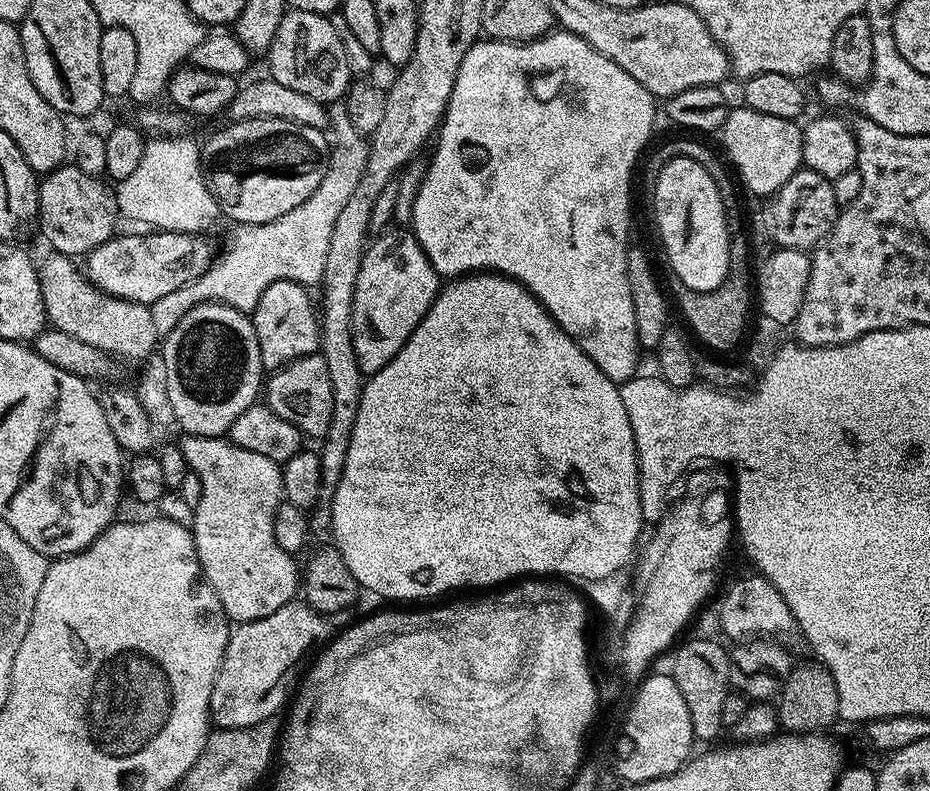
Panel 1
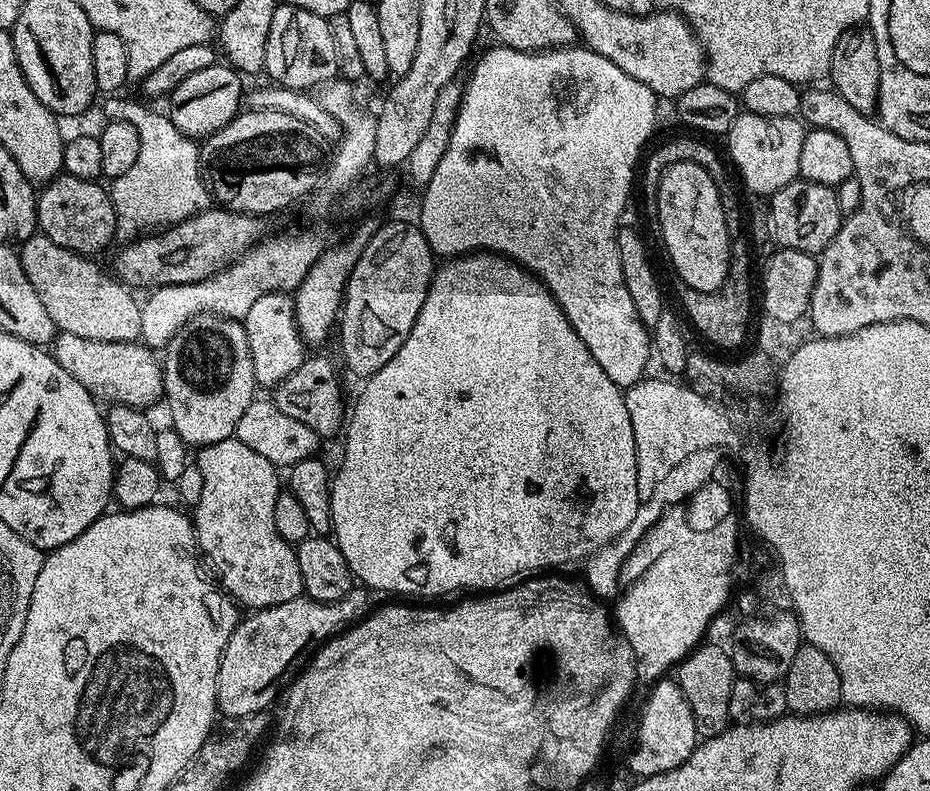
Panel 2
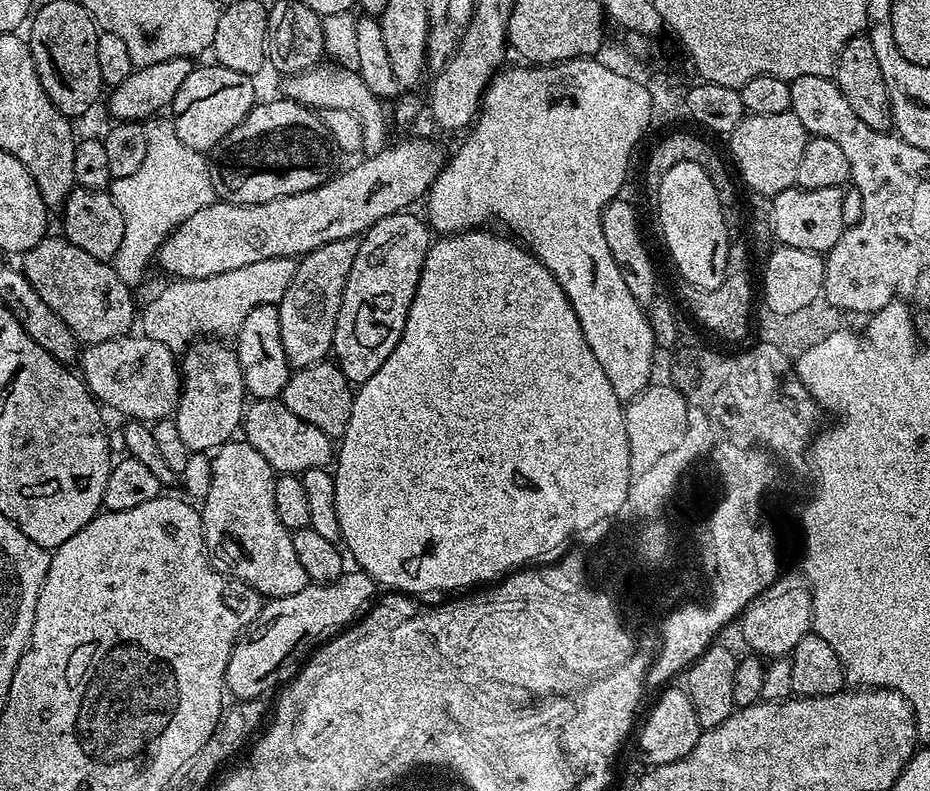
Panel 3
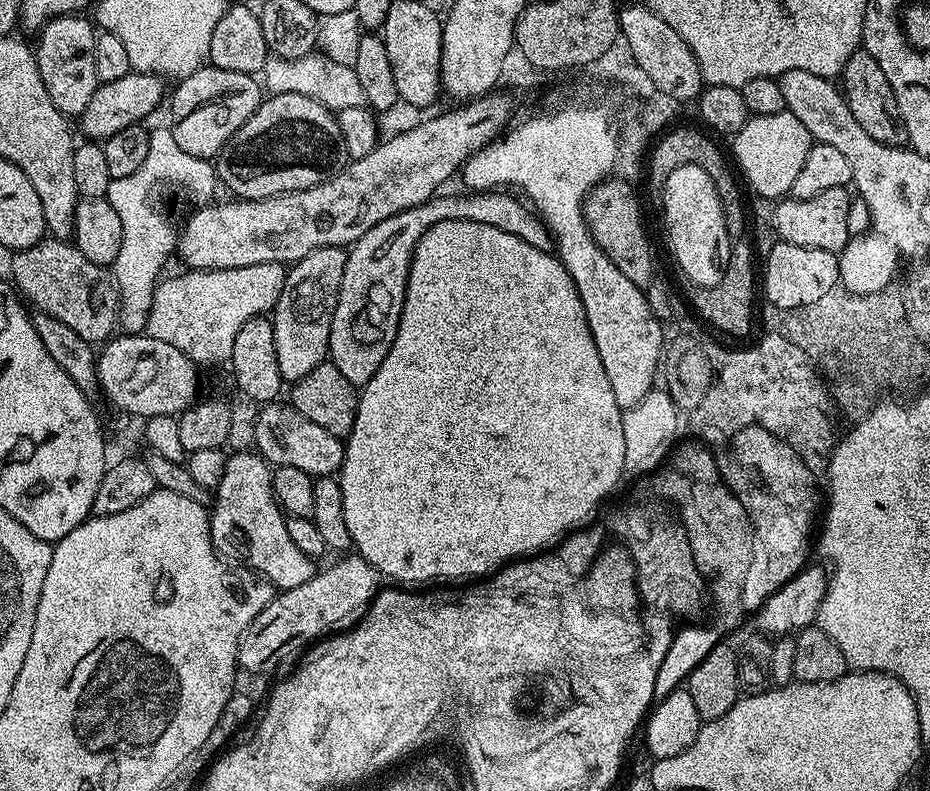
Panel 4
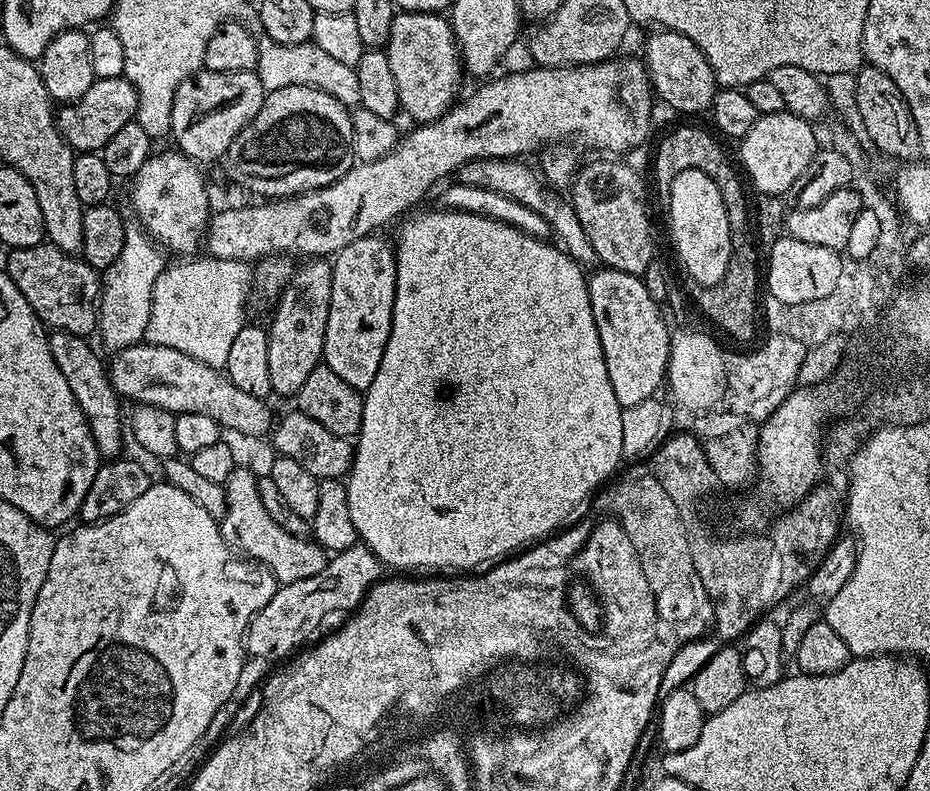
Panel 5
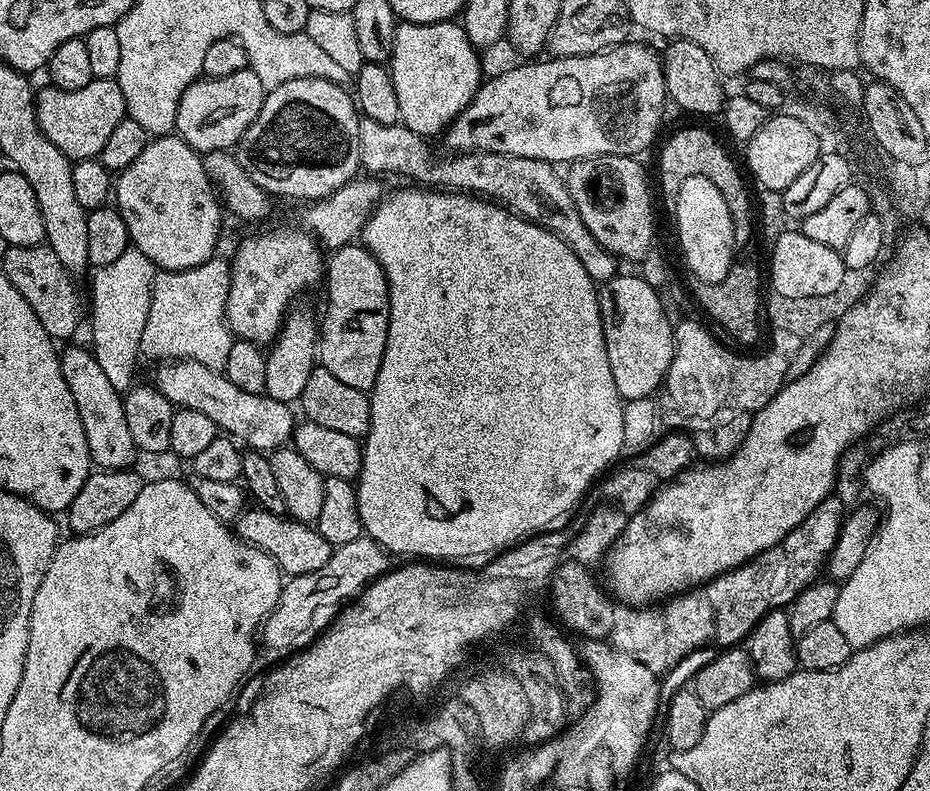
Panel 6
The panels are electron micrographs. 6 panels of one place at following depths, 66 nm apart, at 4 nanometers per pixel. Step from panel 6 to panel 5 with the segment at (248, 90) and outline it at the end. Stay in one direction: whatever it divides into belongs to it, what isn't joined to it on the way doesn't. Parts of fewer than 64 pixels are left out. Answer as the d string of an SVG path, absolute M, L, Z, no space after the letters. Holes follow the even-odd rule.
M201 70L196 72L174 94L172 107L171 139L176 139L175 147L191 160L207 166L211 160L219 161L228 152L230 142L238 138L238 134L250 121L256 117L258 110L262 110L262 102L266 93L260 77L255 71L250 72L210 72Z

